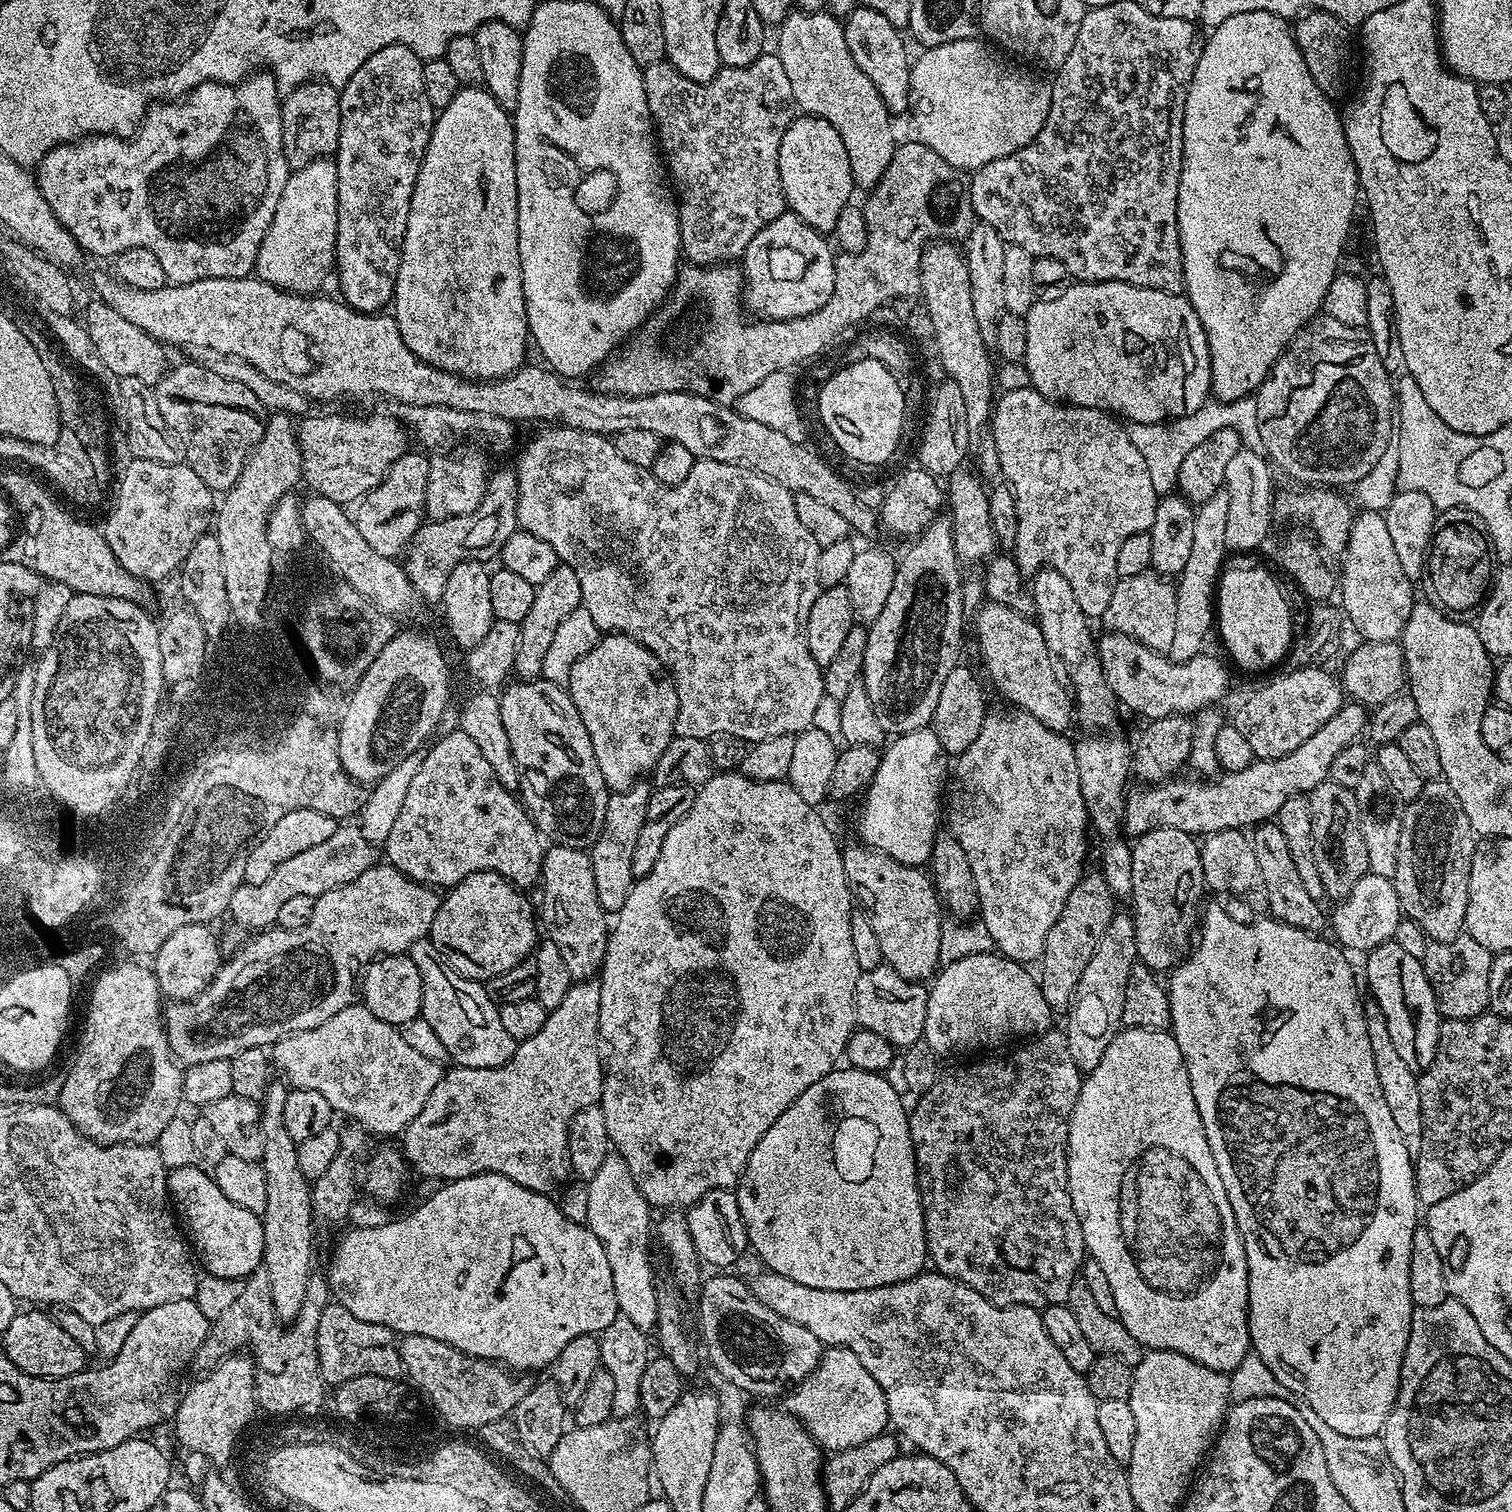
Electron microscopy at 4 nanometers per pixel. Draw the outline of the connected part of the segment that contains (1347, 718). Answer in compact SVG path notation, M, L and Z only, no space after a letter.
M1345 702L1330 722L1314 730L1314 734L1310 734L1298 750L1290 750L1290 754L1282 758L1253 759L1246 770L1224 772L1215 778L1173 778L1163 784L1141 787L1141 792L1129 791L1123 825L1125 833L1135 838L1155 828L1173 828L1193 834L1207 834L1231 828L1244 830L1247 824L1255 826L1271 821L1289 798L1310 794L1321 782L1329 779L1328 771L1334 758L1338 758L1346 746L1357 743L1360 735L1365 735L1369 719L1363 704Z

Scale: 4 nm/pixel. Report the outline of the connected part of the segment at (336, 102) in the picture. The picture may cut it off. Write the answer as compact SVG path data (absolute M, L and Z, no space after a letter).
M308 80L283 97L280 113L282 146L289 169L310 166L310 162L335 153L340 137L340 93L335 86L324 80Z

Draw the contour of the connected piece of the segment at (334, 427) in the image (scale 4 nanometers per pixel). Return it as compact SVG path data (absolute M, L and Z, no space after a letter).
M308 416L299 421L296 428L296 440L300 444L304 458L303 483L312 487L317 496L325 496L345 506L365 496L370 490L381 484L394 462L403 453L409 451L410 432L399 419L392 416L364 416L359 420L356 416Z

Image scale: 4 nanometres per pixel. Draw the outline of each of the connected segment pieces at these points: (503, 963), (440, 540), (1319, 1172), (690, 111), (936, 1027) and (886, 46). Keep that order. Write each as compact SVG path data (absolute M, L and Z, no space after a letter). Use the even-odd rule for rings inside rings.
M475 872L462 882L458 882L453 888L443 893L438 914L434 914L430 939L442 954L447 956L448 965L458 974L462 974L468 980L486 982L513 966L518 966L533 955L538 944L538 916L534 911L534 904L527 900L525 893L516 885L509 882L505 876L497 872Z
M511 467L501 472L493 471L488 481L488 491L484 493L478 510L470 514L462 514L445 520L434 520L420 525L419 531L406 549L403 561L408 576L416 585L417 593L425 601L439 605L444 599L446 582L458 562L478 560L495 561L499 557L502 546L506 546L506 538L518 530L516 522L516 491L518 482L515 471Z
M1212 904L1205 907L1202 919L1198 925L1198 939L1191 949L1190 958L1185 958L1171 969L1166 980L1168 997L1170 998L1170 1014L1172 1015L1172 1037L1178 1042L1178 1050L1182 1050L1184 1065L1190 1078L1190 1090L1194 1090L1194 1102L1198 1106L1198 1114L1202 1118L1202 1126L1206 1130L1206 1138L1210 1142L1210 1150L1214 1154L1214 1162L1218 1162L1218 1174L1222 1174L1222 1186L1226 1186L1226 1194L1230 1198L1230 1206L1234 1210L1234 1218L1238 1222L1242 1246L1246 1250L1248 1259L1248 1333L1252 1339L1250 1348L1255 1355L1262 1358L1262 1362L1294 1394L1302 1394L1306 1402L1312 1407L1311 1415L1322 1418L1326 1426L1338 1430L1338 1434L1346 1434L1346 1438L1366 1438L1367 1436L1380 1436L1387 1429L1388 1419L1392 1414L1392 1408L1396 1404L1396 1395L1400 1392L1400 1373L1404 1371L1404 1355L1408 1346L1408 1339L1412 1333L1412 1313L1414 1305L1411 1298L1411 1250L1414 1242L1414 1234L1418 1227L1416 1215L1422 1212L1422 1205L1416 1199L1416 1170L1414 1157L1408 1153L1406 1142L1402 1140L1402 1134L1398 1132L1398 1125L1386 1106L1386 1097L1382 1094L1382 1086L1378 1086L1378 1070L1374 1070L1374 1054L1370 1050L1370 1034L1368 1033L1368 1018L1366 1007L1360 1001L1360 992L1356 989L1356 972L1352 964L1347 960L1345 949L1339 943L1331 939L1320 940L1319 935L1303 932L1301 928L1295 928L1284 924L1281 920L1265 918L1257 924L1243 924L1235 920L1220 904Z
M761 54L757 60L750 62L750 66L745 68L721 67L718 75L708 84L690 82L690 78L686 78L686 74L678 74L676 67L668 63L667 59L654 62L650 66L643 68L642 71L644 74L646 102L652 115L654 131L658 137L658 147L666 165L667 175L674 185L674 195L678 201L680 247L687 263L711 266L713 264L739 261L744 255L746 246L750 246L750 242L754 239L754 234L758 234L758 230L762 230L770 222L774 222L774 218L778 218L786 211L782 178L778 170L778 150L782 146L782 134L786 134L786 130L792 125L797 106L794 90L790 90L790 78L787 77L786 70L782 66L779 56L775 54Z
M995 951L974 954L953 964L943 965L928 988L923 1040L940 1058L946 1058L951 1052L972 1052L975 1048L1000 1044L1008 1035L1028 1038L1033 1034L1049 1031L1053 1027L1052 1007L1046 1002L1046 998L1042 998L1039 979L1033 973L1031 976L1028 971L1025 965L1016 960L1008 960Z
M856 7L849 16L843 17L844 33L846 34L846 47L850 50L850 58L874 82L874 90L888 107L889 113L907 113L910 108L910 78L912 77L913 61L908 60L908 48L904 45L901 29L890 26L890 21L883 14L877 14L869 8Z

